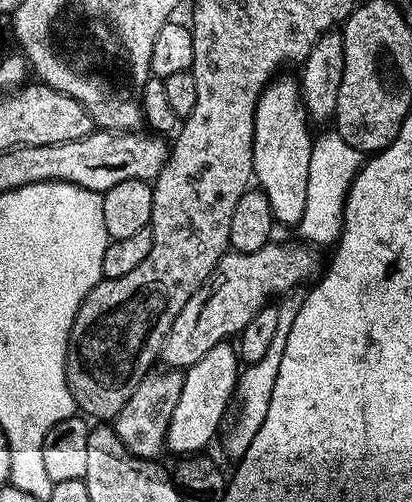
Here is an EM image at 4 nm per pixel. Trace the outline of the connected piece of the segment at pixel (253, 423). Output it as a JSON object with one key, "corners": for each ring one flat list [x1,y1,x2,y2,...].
{"corners":[[290,293,277,304,280,318,276,328,275,337,268,353,260,357,260,361,245,364,241,368,238,377,238,390,236,392,236,411,238,416,234,419,234,424,225,432,221,440,222,447,226,450,226,455,231,461,237,461,248,453,248,445,256,441,256,433,260,433,260,425,264,425,264,417,268,417,268,401,272,401,272,389,276,385,276,377,280,374,280,361,284,357,284,345,288,345,288,333,292,330,292,321,296,321,296,313,300,313,300,299,297,294]]}

